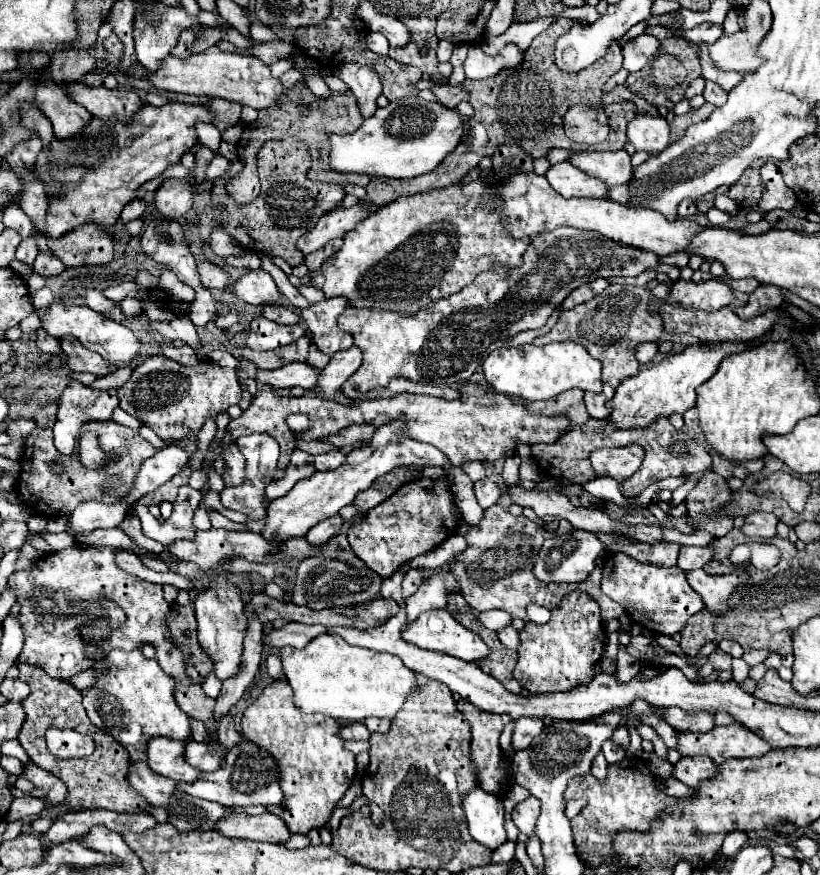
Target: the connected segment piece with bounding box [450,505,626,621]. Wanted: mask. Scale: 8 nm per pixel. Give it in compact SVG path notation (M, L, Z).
M494 505L484 511L484 517L478 525L466 525L460 521L458 533L466 539L468 549L450 561L450 571L458 575L462 585L462 597L474 611L502 609L508 611L514 619L530 621L526 615L526 607L530 603L542 605L550 611L558 607L562 597L570 591L584 591L600 605L602 619L620 619L626 611L622 605L606 597L600 589L602 569L596 567L590 577L582 583L542 583L534 577L534 558L537 557L542 543L550 537L550 533L542 525L526 519L524 515L514 517L502 505Z

